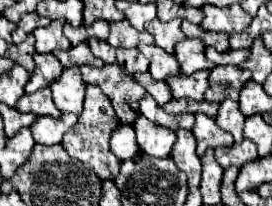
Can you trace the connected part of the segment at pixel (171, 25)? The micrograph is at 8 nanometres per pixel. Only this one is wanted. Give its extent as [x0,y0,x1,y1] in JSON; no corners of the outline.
[146,20,186,54]

